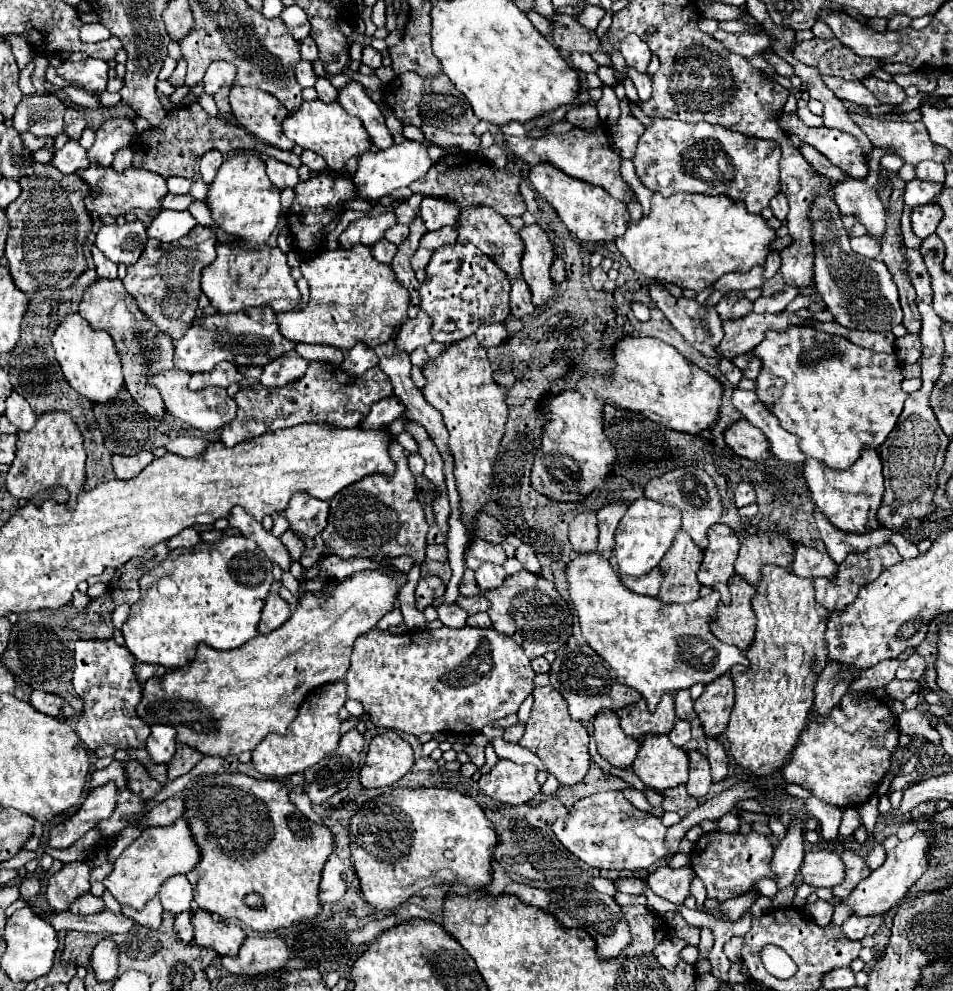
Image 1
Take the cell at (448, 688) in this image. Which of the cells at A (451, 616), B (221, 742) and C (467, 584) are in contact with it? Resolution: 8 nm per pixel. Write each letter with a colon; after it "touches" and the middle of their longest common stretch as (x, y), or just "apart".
A: touches (454, 627)
B: touches (352, 649)
C: apart

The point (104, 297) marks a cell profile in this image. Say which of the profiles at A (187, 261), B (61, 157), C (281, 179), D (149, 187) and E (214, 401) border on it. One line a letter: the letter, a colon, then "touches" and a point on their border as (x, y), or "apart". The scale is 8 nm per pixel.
A: touches (145, 314)
B: apart
C: apart
D: apart
E: touches (158, 390)

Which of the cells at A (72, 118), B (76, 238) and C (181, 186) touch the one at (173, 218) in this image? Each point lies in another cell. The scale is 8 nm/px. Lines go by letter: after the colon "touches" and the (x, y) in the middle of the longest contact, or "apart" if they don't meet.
A: apart
B: apart
C: apart

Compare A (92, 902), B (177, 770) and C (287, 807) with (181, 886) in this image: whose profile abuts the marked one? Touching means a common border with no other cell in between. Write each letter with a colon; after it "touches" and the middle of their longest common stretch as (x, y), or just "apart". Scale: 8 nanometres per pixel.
A: apart
B: apart
C: touches (192, 889)

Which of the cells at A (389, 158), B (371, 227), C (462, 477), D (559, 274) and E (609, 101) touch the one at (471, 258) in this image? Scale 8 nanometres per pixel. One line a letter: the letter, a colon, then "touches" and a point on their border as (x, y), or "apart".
A: apart
B: apart
C: touches (461, 339)
D: apart
E: apart

